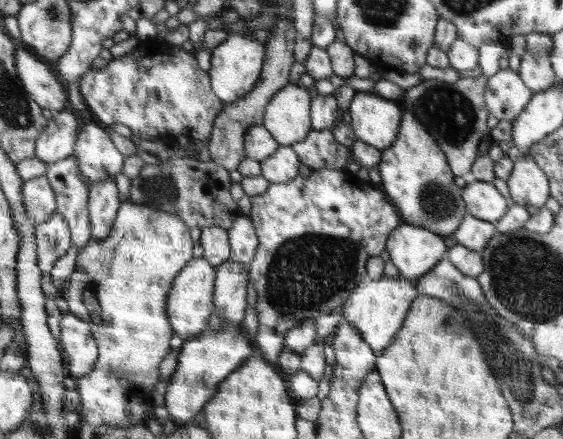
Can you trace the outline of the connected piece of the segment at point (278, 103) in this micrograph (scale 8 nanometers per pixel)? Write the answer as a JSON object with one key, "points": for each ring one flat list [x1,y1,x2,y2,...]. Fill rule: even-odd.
{"points":[[287,84,271,98,262,125,270,130,280,145,293,146,297,141,303,142,311,131,309,103,311,97,305,88]]}

